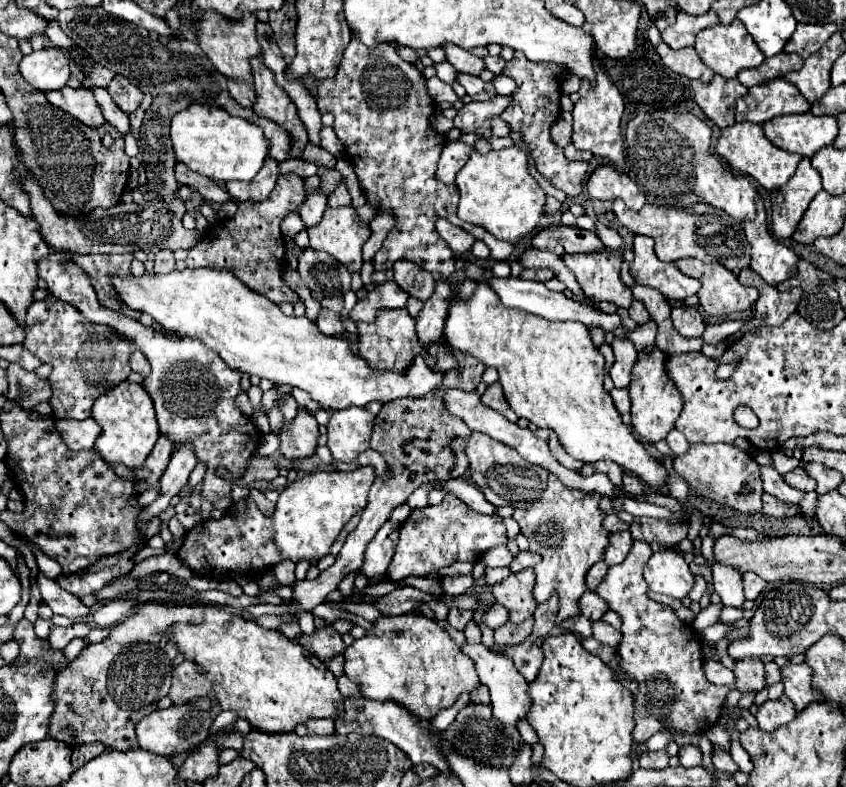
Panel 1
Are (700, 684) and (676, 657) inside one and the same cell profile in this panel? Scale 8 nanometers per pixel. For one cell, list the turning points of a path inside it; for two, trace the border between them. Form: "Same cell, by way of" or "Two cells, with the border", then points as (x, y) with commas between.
Same cell, by way of (687, 674)

